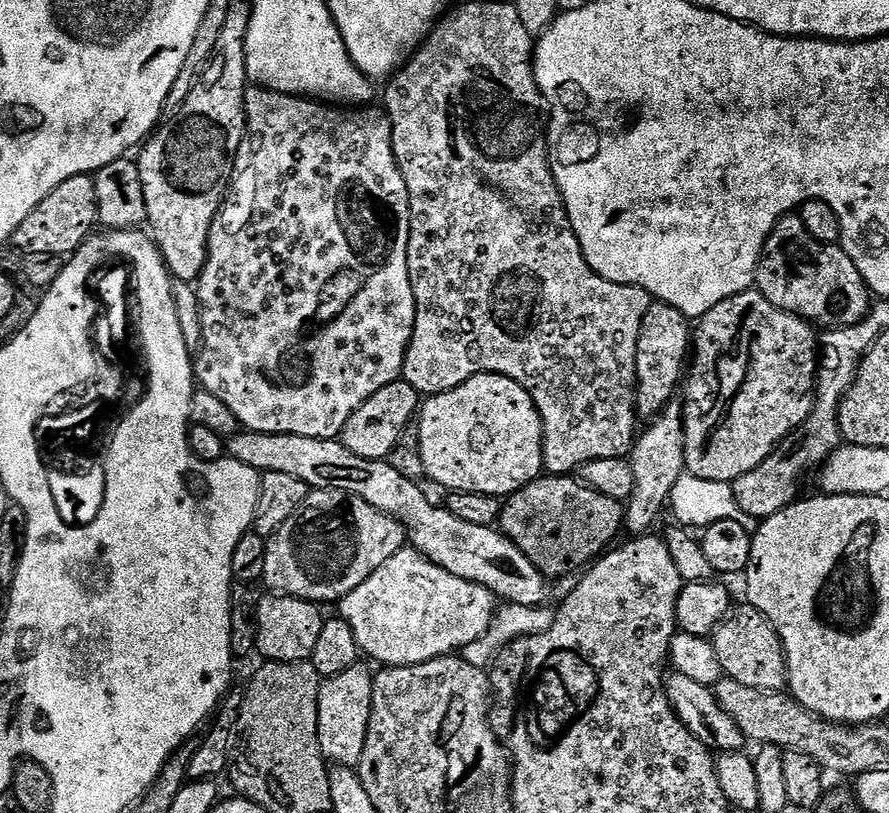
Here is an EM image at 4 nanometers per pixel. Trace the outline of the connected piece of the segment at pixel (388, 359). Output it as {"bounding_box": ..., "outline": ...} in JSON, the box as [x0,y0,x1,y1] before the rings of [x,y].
{"bounding_box":[194,88,416,440],"outline":[[[269,88],[244,89],[246,131],[236,155],[230,187],[208,235],[208,261],[194,287],[200,303],[202,342],[194,356],[194,376],[203,391],[230,406],[241,429],[270,434],[294,434],[302,438],[335,440],[350,414],[382,386],[401,379],[408,343],[414,330],[416,303],[408,269],[410,202],[406,182],[398,170],[392,149],[392,124],[380,106],[329,106],[303,96],[287,96]]]}

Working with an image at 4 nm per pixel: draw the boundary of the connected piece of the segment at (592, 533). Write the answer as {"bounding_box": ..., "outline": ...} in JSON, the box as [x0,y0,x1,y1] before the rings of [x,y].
{"bounding_box":[498,474,626,582],"outline":[[[544,474],[503,501],[498,528],[534,562],[545,578],[555,582],[571,572],[587,569],[603,556],[625,524],[626,508],[621,501],[598,494],[598,490],[588,487],[575,475]]]}

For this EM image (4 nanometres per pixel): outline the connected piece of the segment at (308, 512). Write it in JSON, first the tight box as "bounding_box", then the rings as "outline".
{"bounding_box":[265,488,406,602],"outline":[[[326,488],[309,491],[302,506],[266,541],[265,589],[313,602],[339,602],[405,547],[406,533],[395,516],[378,511],[354,494]]]}

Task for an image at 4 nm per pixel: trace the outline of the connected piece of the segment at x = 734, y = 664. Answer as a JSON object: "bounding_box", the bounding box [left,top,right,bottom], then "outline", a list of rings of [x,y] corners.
{"bounding_box":[714,607,788,692],"outline":[[[737,607],[714,633],[716,653],[724,668],[724,676],[734,682],[742,682],[742,686],[747,688],[779,692],[788,683],[788,663],[780,635],[757,608],[743,607]]]}

